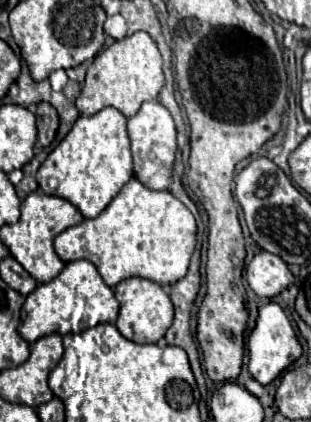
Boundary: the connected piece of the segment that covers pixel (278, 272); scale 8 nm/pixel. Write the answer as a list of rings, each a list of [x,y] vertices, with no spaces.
[[[262,250],[246,266],[246,280],[258,296],[274,298],[294,282],[294,276],[280,256]]]

